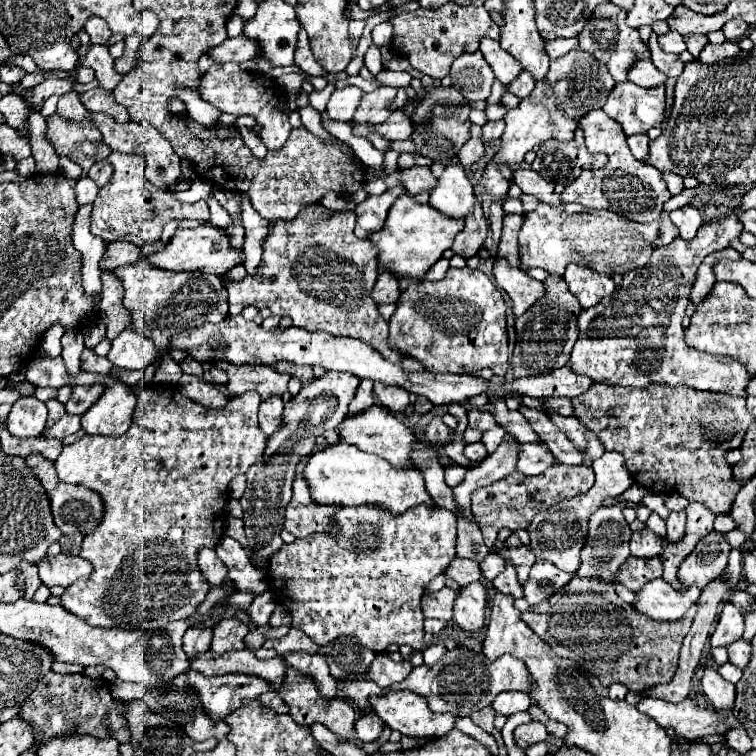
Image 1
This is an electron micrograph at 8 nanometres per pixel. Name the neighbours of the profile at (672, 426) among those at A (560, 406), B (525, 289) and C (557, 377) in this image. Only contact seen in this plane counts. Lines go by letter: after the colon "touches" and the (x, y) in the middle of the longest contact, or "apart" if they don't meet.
A: touches (572, 407)
B: apart
C: touches (584, 392)

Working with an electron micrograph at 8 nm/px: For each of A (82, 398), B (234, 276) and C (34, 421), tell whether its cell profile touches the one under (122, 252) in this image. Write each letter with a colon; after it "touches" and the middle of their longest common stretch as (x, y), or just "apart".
A: apart
B: apart
C: apart

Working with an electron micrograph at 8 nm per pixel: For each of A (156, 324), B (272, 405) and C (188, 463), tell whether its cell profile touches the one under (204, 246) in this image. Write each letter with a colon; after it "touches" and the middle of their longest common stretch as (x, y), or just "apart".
A: touches (182, 271)
B: apart
C: apart

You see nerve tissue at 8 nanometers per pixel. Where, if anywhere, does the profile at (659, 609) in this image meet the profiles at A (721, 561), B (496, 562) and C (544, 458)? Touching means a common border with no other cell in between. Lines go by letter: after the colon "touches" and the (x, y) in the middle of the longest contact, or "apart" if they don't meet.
A: touches (696, 585)
B: apart
C: apart

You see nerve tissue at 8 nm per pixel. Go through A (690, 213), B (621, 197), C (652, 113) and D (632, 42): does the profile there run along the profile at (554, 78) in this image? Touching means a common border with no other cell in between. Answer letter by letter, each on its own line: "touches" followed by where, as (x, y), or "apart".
A: apart
B: touches (587, 115)
C: touches (608, 94)
D: touches (599, 60)

